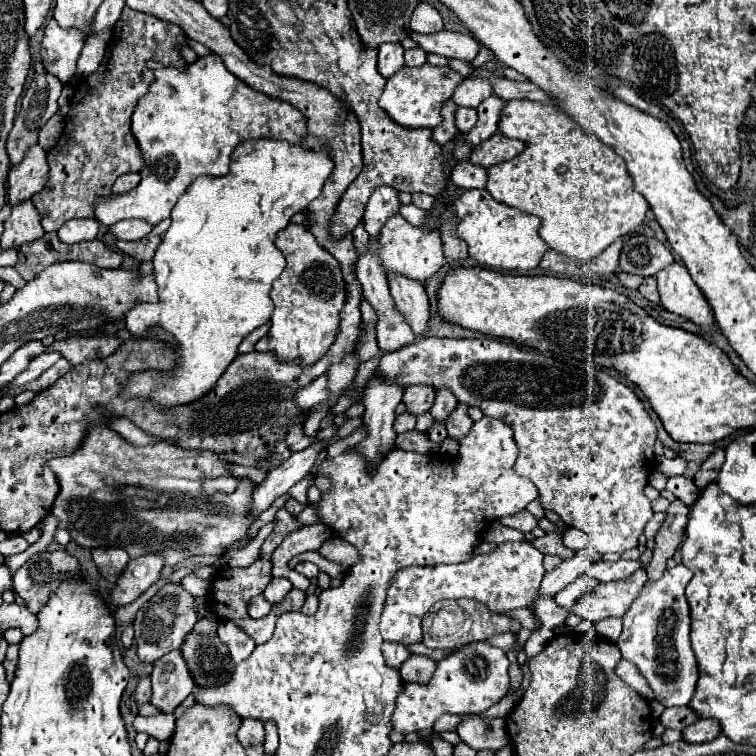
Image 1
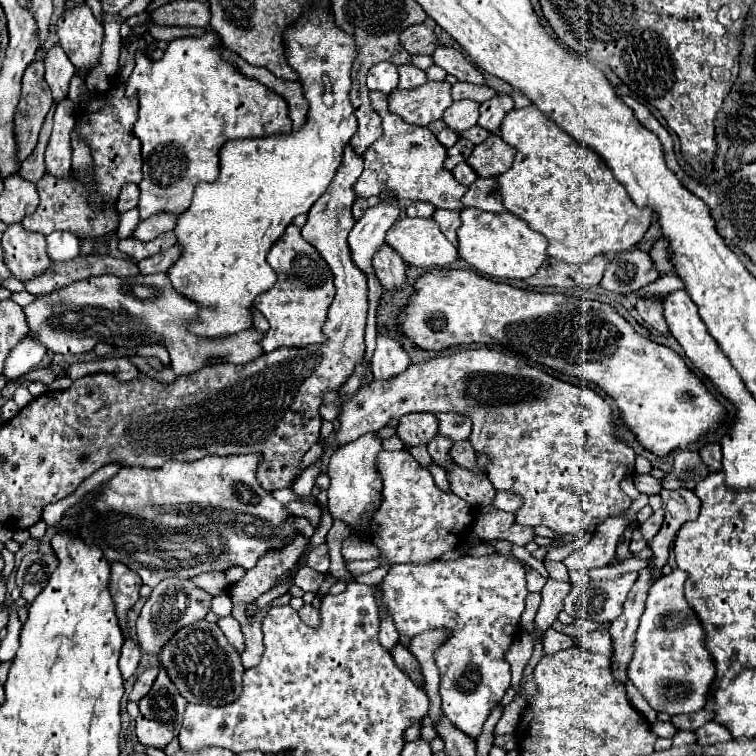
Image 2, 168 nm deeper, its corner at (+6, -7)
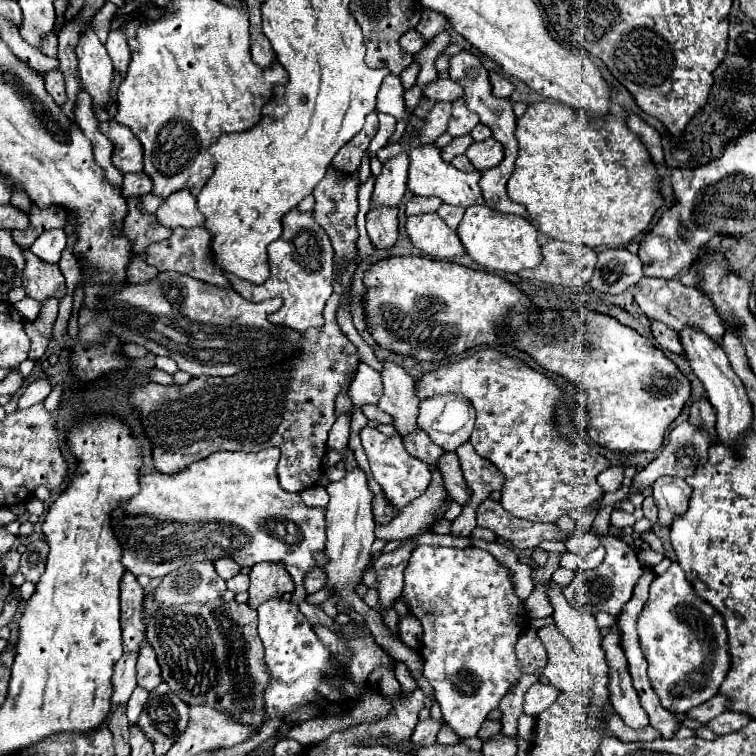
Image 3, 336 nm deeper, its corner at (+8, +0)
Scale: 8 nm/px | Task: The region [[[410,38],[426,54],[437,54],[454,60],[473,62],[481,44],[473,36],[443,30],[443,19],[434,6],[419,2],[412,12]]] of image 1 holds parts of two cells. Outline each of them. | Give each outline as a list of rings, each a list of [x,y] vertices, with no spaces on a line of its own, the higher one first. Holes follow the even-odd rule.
[[[419,2],[412,12],[411,32],[436,33],[443,30],[443,19],[434,6],[427,2]]]
[[[448,30],[430,34],[410,32],[409,36],[426,54],[441,55],[449,60],[473,62],[481,47],[480,42],[473,36]]]

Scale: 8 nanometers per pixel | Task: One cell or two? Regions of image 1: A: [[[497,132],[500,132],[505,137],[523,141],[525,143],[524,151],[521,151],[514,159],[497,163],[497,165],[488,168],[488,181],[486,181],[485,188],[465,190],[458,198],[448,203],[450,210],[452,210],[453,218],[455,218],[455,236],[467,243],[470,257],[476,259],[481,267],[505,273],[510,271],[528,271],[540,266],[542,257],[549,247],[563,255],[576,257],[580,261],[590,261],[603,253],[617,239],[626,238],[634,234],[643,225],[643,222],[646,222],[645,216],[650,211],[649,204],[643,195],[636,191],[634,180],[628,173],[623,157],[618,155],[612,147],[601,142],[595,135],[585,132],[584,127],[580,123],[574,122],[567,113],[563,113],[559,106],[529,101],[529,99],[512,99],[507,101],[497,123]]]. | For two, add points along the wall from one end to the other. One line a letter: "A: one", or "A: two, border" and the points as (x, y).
A: two, border (486, 188), (489, 194), (499, 202), (536, 216), (539, 219), (537, 233), (549, 246)

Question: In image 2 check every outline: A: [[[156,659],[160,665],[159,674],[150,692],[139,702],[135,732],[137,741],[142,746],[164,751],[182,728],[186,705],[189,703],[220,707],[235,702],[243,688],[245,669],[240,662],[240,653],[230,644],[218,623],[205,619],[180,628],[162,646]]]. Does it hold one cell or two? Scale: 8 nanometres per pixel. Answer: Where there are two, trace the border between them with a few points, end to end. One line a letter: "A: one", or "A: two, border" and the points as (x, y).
A: two, border (160, 666), (166, 672), (167, 677), (177, 691), (188, 702)

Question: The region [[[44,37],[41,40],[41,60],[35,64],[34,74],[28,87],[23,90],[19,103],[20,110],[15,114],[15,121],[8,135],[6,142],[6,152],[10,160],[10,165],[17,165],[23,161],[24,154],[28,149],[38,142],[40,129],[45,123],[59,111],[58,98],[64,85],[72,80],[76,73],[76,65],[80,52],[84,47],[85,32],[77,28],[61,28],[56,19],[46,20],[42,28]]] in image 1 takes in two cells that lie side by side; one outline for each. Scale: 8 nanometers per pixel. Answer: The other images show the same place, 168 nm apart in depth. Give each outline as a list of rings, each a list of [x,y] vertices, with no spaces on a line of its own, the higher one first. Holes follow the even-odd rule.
[[[53,18],[46,20],[42,32],[40,62],[48,73],[67,85],[75,77],[76,61],[84,47],[86,33],[77,28],[61,28]]]
[[[42,62],[35,64],[34,74],[28,87],[23,90],[23,94],[19,103],[20,110],[15,114],[15,121],[12,129],[8,135],[6,142],[6,152],[10,160],[10,165],[17,165],[19,161],[23,161],[24,154],[28,149],[38,142],[38,135],[40,129],[44,127],[45,123],[59,111],[58,98],[62,92],[64,84],[61,83],[57,77],[48,73],[44,69]]]

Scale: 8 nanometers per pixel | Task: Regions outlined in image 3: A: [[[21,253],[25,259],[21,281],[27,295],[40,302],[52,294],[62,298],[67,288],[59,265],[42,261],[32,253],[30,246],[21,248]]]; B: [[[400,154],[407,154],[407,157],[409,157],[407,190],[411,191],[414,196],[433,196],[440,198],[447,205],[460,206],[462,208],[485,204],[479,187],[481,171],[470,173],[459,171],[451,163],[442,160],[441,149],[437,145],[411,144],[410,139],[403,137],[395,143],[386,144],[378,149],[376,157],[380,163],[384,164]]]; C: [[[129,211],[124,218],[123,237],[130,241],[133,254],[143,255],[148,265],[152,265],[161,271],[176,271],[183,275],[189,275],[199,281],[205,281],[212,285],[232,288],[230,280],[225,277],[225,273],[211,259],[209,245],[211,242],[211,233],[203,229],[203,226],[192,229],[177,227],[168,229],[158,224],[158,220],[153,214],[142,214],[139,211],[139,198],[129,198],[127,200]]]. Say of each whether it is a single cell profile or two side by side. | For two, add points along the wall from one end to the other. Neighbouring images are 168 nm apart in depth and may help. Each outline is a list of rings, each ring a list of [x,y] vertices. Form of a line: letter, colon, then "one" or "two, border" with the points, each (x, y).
A: one
B: one
C: two, border (172, 230), (168, 238), (153, 243), (143, 255)

